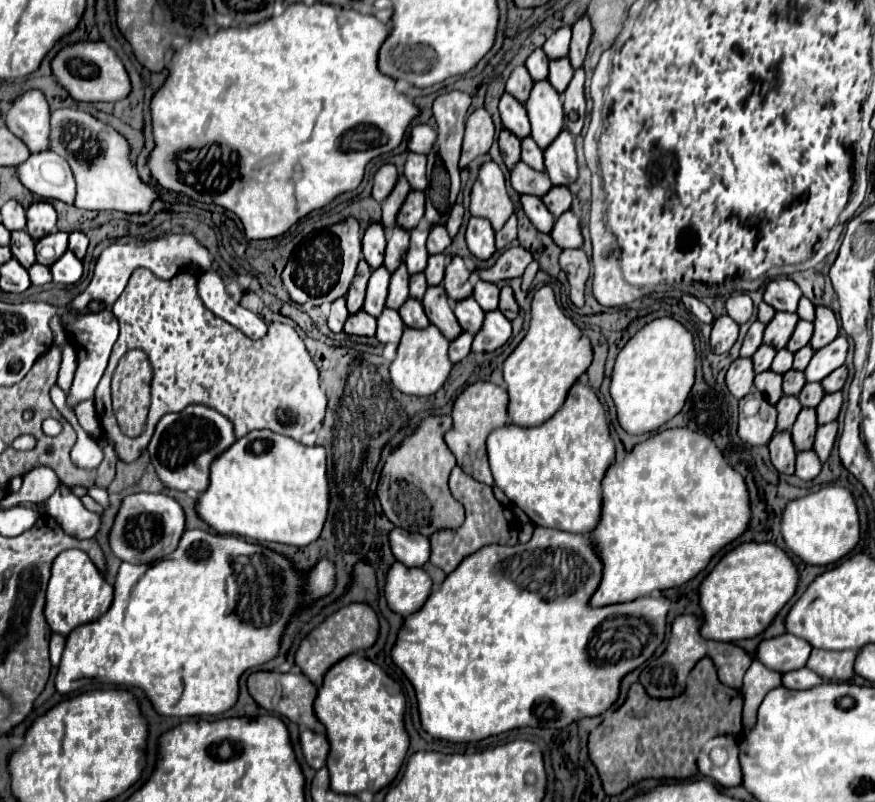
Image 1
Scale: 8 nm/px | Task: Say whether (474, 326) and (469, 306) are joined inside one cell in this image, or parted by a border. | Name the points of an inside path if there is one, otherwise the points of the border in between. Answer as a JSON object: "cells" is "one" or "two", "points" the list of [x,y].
{"cells":"one","points":[[476,315]]}

